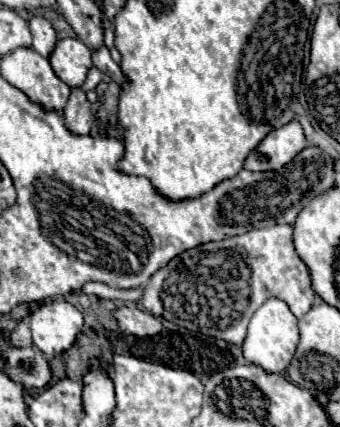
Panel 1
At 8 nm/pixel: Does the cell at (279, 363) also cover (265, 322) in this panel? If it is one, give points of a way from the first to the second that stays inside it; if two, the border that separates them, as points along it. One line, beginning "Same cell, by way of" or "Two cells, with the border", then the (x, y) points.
Same cell, by way of (272, 335)

